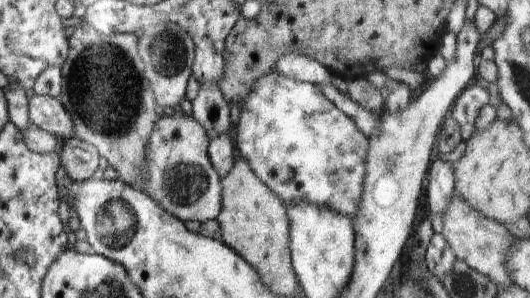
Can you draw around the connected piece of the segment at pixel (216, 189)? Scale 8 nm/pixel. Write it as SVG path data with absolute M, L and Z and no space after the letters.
M168 111L160 116L148 135L146 193L182 223L187 220L201 223L212 221L223 210L221 178L208 153L209 141L207 131L200 122L192 114L179 111Z

